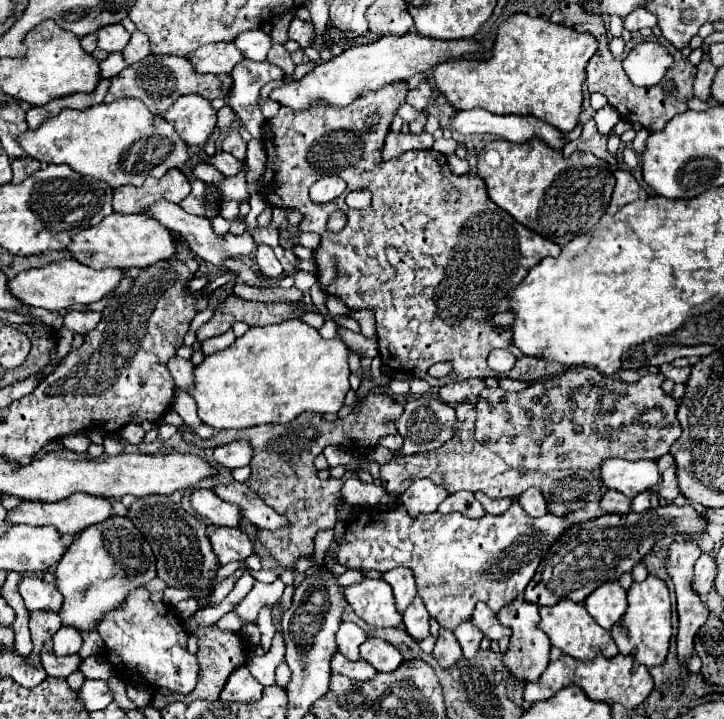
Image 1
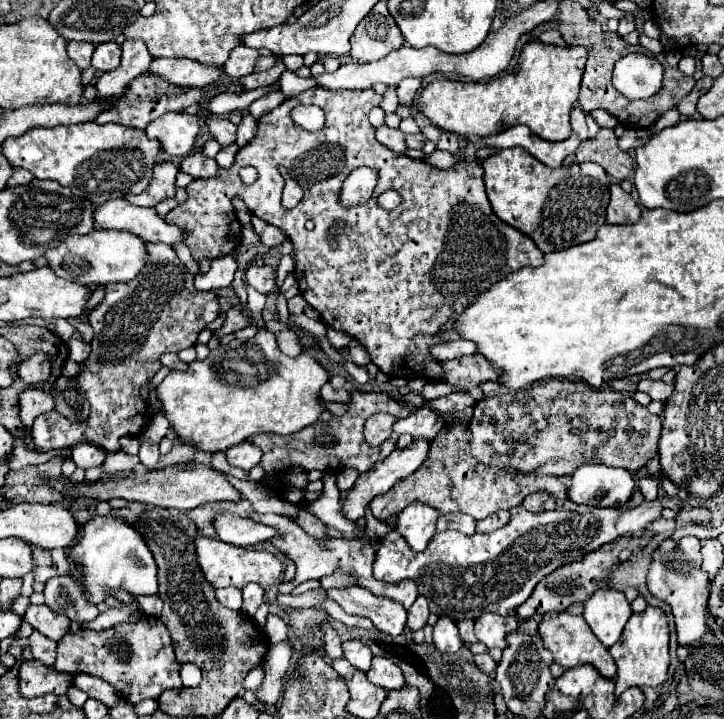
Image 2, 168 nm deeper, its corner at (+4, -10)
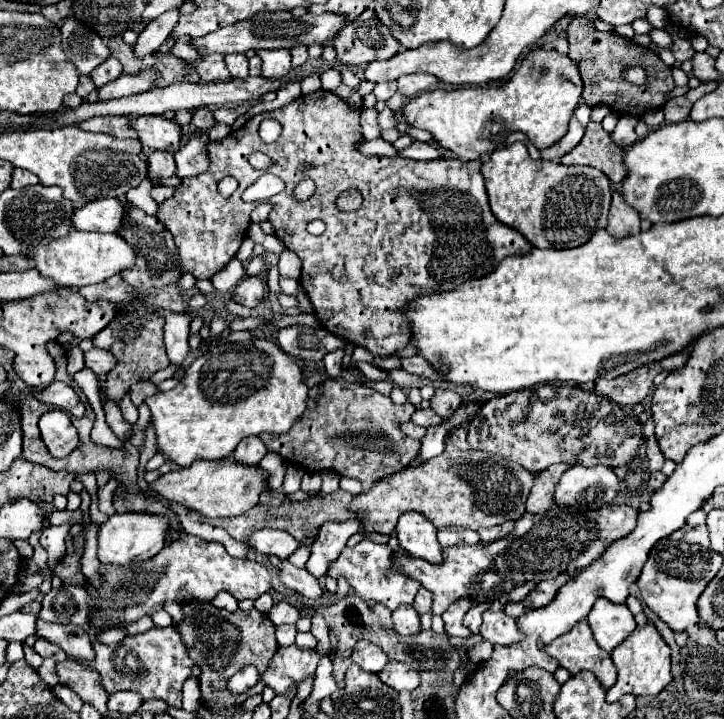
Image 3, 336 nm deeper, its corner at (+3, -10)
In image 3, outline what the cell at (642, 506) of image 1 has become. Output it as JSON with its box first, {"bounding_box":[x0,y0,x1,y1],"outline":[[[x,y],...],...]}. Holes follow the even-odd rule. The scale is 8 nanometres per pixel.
{"bounding_box":[647,440,665,474],"outline":[[[647,440],[647,460],[649,460],[649,472],[651,474],[659,472],[663,462],[665,462],[665,458],[663,458],[663,454],[659,450],[659,444],[655,440]]]}

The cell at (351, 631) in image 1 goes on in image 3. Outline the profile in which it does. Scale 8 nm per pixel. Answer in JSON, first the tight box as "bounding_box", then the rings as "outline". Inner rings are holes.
{"bounding_box":[351,640,387,672],"outline":[[[359,640],[355,644],[351,656],[353,656],[353,662],[359,664],[367,672],[379,672],[387,662],[387,656],[383,654],[383,650],[379,650],[379,646],[375,646],[367,640]]]}

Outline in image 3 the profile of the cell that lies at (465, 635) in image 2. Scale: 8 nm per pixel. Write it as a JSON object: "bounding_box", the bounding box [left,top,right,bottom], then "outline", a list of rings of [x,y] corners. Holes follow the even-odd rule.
{"bounding_box":[463,604,489,634],"outline":[[[477,604],[477,606],[473,606],[473,608],[465,614],[463,624],[465,624],[473,634],[479,632],[479,626],[481,626],[481,614],[483,614],[487,608],[489,608],[487,604]]]}

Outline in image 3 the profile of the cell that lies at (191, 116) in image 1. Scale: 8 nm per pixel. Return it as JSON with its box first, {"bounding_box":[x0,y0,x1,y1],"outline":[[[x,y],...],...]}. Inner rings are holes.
{"bounding_box":[131,116,183,152],"outline":[[[143,116],[131,126],[139,132],[139,140],[145,148],[175,152],[181,146],[183,130],[175,120],[167,120],[165,116]]]}

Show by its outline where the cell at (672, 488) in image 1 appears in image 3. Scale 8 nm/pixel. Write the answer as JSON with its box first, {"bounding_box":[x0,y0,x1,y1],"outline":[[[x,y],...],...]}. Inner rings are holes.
{"bounding_box":[391,504,639,614],"outline":[[[609,504],[587,512],[567,508],[553,508],[545,514],[525,512],[517,520],[513,532],[501,540],[477,542],[473,546],[463,542],[447,546],[443,548],[441,564],[413,558],[399,548],[393,554],[391,568],[397,574],[421,582],[421,586],[433,594],[433,614],[443,614],[461,598],[469,598],[473,604],[487,602],[493,610],[499,610],[509,602],[521,602],[545,578],[587,568],[611,542],[625,538],[635,530],[637,516],[639,510],[627,504]]]}

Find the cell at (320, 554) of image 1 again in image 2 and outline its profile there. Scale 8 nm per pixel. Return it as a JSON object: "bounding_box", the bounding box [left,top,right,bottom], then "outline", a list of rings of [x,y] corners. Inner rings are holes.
{"bounding_box":[321,622,342,660],"outline":[[[323,622],[321,628],[324,628],[326,632],[326,646],[324,646],[324,652],[330,660],[336,660],[336,658],[342,658],[342,642],[338,638],[338,634],[334,632],[334,628],[328,623]]]}

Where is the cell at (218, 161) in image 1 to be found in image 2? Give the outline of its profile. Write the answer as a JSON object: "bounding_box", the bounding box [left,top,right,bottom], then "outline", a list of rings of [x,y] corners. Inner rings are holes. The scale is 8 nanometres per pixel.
{"bounding_box":[180,150,218,178],"outline":[[[198,150],[198,152],[182,158],[180,170],[190,174],[192,178],[210,178],[210,176],[218,174],[218,164],[214,158],[204,158],[202,150]]]}

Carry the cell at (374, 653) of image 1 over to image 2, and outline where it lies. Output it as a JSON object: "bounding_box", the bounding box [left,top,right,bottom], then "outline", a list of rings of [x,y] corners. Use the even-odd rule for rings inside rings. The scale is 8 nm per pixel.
{"bounding_box":[368,656,404,690],"outline":[[[374,656],[372,668],[368,670],[368,680],[386,690],[400,690],[404,686],[404,676],[400,668],[382,656]]]}

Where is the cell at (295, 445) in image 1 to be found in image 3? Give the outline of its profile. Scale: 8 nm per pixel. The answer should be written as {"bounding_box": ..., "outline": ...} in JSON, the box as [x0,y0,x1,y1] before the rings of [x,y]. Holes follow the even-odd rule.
{"bounding_box":[261,378,419,490],"outline":[[[335,378],[323,382],[317,410],[307,410],[291,434],[265,432],[261,434],[261,440],[269,452],[281,454],[289,464],[297,462],[313,472],[343,472],[343,476],[357,478],[367,490],[377,480],[419,462],[419,440],[413,440],[399,430],[399,424],[411,420],[413,412],[415,406],[409,402],[399,406],[389,396],[383,396],[365,384],[351,384],[343,378]]]}

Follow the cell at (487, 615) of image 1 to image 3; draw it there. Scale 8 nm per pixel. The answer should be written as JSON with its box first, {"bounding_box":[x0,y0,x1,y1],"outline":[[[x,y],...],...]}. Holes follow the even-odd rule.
{"bounding_box":[479,610,523,646],"outline":[[[485,610],[479,634],[491,644],[499,646],[511,646],[523,638],[523,632],[517,628],[515,618],[507,616],[503,610]]]}

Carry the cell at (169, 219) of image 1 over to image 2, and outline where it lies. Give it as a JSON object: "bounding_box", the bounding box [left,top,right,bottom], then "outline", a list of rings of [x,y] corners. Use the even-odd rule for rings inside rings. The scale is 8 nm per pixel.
{"bounding_box":[94,198,182,242],"outline":[[[118,198],[94,208],[94,222],[106,230],[124,230],[146,242],[182,242],[182,230],[166,224],[154,208],[138,208],[126,198]]]}

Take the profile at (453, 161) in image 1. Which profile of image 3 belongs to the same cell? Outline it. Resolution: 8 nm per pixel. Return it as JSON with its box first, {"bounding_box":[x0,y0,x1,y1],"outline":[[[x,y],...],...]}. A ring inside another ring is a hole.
{"bounding_box":[399,142,441,160],"outline":[[[413,142],[409,148],[399,152],[405,158],[415,158],[415,160],[437,160],[441,158],[441,152],[437,146],[427,144],[427,142]]]}

